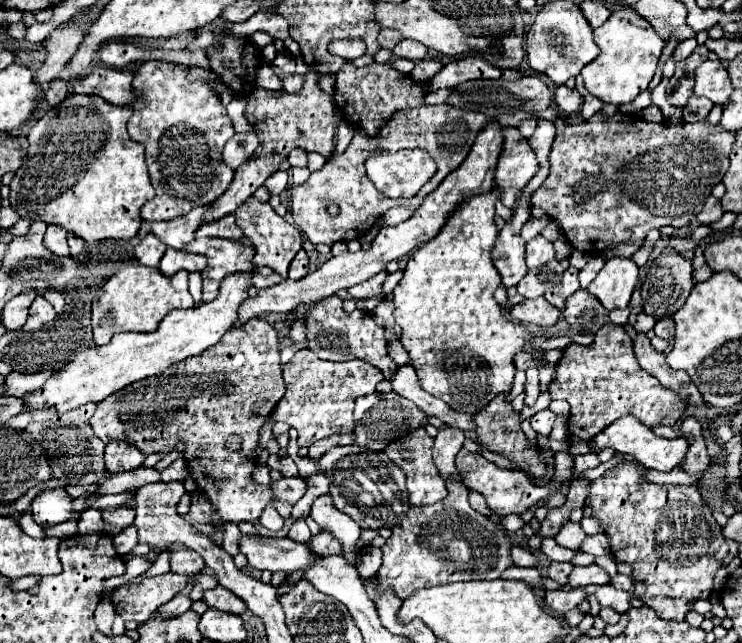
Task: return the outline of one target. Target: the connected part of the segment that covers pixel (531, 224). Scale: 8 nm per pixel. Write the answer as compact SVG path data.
M542 215L542 217L530 217L528 223L522 227L522 237L524 237L526 241L534 239L548 223L550 223L550 217L548 217L548 215Z

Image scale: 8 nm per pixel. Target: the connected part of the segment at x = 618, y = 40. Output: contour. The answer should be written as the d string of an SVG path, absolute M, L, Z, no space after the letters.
M630 9L614 11L602 27L594 29L594 41L602 53L582 69L584 87L590 95L602 99L604 103L624 105L634 101L640 91L648 89L664 47L664 39L660 39L660 35L656 35L646 21L634 23L630 19Z

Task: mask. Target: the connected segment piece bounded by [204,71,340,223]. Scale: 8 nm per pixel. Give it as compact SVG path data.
M308 71L308 81L304 81L302 91L298 93L286 93L286 91L268 91L262 87L256 87L252 95L248 97L246 105L246 119L254 127L260 147L254 151L252 159L244 163L240 169L234 173L234 181L230 183L228 191L212 205L212 211L208 213L206 223L212 219L220 219L228 213L234 213L238 205L242 205L254 191L278 169L278 165L286 159L292 147L300 147L304 151L316 151L324 155L326 159L334 151L334 135L338 127L338 117L336 117L336 105L330 95L324 95L318 89L318 77L314 71Z

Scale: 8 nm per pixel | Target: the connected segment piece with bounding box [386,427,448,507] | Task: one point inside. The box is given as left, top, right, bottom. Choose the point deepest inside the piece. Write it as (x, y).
(413, 453)

